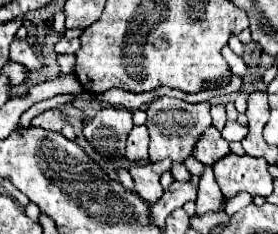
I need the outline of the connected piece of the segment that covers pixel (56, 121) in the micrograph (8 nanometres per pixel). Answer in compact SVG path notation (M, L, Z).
M44 111L44 113L40 113L40 115L36 115L36 117L32 119L32 125L34 125L34 127L38 125L38 127L42 127L42 129L60 133L60 131L62 131L62 125L64 125L64 119L62 119L62 115L60 115L58 111Z

